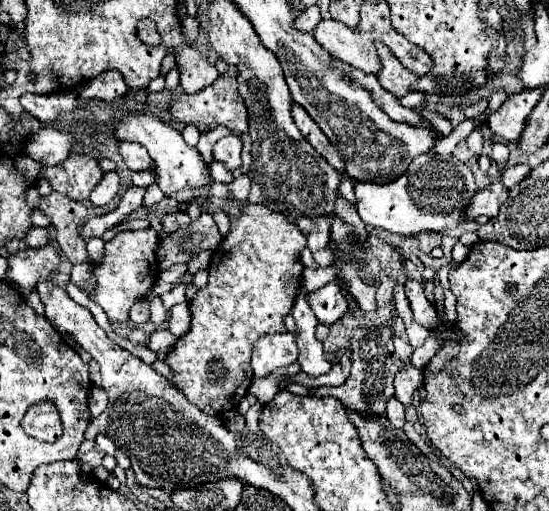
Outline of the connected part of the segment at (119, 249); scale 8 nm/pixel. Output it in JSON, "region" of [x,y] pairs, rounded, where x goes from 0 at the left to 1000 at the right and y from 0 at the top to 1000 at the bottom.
{"region":[[[275,444],[257,452],[224,452],[191,476],[191,499],[173,519],[173,534],[180,534],[180,589],[173,593],[188,601],[202,632],[228,632],[235,624],[235,605],[242,601],[242,593],[257,585],[257,577],[264,577],[290,546],[282,503],[286,476],[290,464]]]}

